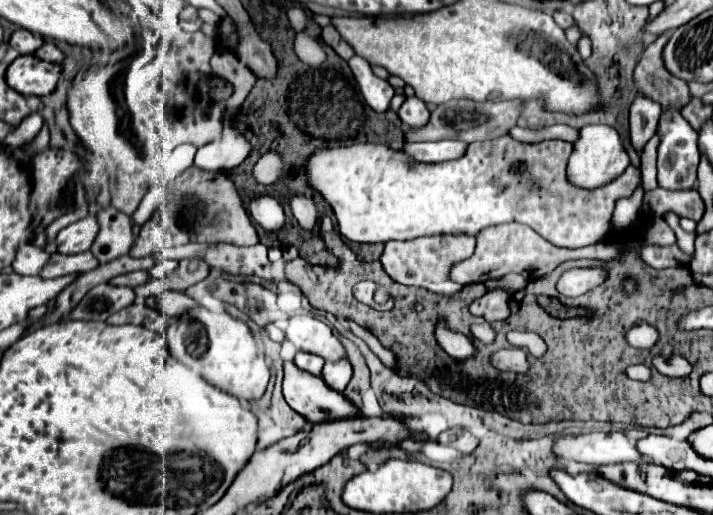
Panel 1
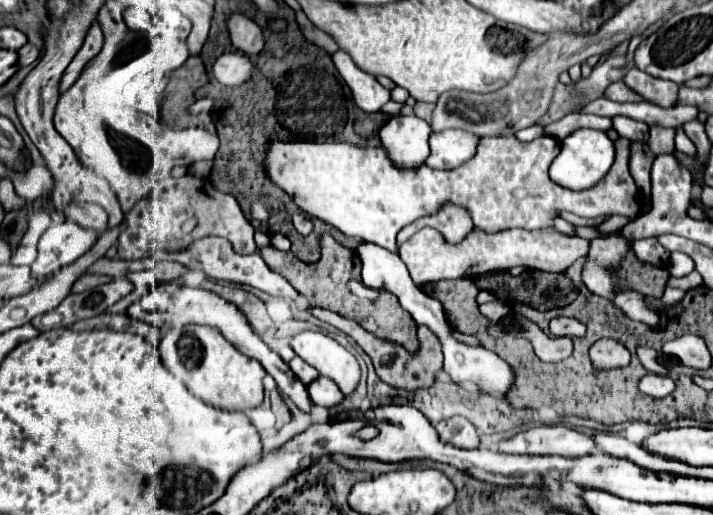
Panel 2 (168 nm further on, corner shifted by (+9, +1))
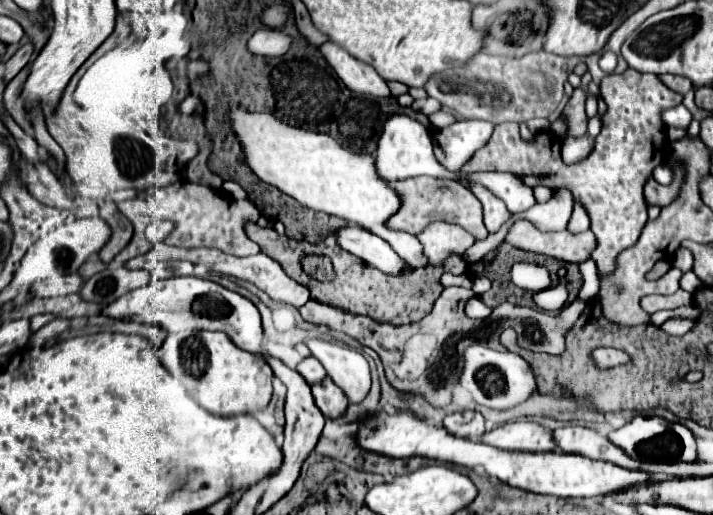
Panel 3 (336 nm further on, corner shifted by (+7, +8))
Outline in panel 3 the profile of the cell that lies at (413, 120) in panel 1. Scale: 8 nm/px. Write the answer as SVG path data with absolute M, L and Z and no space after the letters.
M395 114L385 122L385 130L379 138L377 152L375 152L375 170L381 180L407 180L415 176L435 176L435 178L447 178L455 180L455 173L445 170L433 154L433 140L429 130L419 124L417 120L405 116L405 114Z

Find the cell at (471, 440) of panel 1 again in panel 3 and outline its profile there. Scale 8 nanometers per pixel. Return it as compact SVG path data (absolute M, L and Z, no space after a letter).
M455 412L445 416L445 428L453 436L477 440L485 432L485 420L479 412Z

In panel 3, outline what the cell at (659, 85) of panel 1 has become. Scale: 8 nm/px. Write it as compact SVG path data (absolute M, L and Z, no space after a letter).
M577 88L571 96L571 100L567 102L567 106L563 108L561 116L567 118L567 134L561 136L561 140L565 138L579 138L585 134L587 130L587 114L583 110L583 104L585 104L585 94L581 88Z

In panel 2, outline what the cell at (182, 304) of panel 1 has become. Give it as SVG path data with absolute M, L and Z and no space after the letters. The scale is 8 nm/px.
M161 283L161 285L155 285L147 295L143 295L137 303L133 303L129 309L127 309L127 315L129 317L137 317L141 321L147 321L155 327L159 327L161 331L167 331L167 329L173 329L175 325L189 325L189 323L197 323L197 325L211 325L211 327L217 327L223 337L227 341L231 341L241 353L245 353L247 357L251 359L257 359L263 369L273 375L273 379L277 381L277 387L279 391L289 399L293 401L293 405L297 409L301 409L303 413L309 413L311 407L313 407L313 401L307 393L307 387L299 381L299 377L295 377L295 373L291 373L289 365L277 355L273 353L249 327L245 315L233 307L229 301L223 301L221 297L217 297L215 293L211 291L205 291L205 289L191 289L191 287L179 287L175 283Z

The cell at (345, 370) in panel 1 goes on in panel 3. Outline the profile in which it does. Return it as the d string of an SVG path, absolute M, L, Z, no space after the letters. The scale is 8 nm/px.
M325 378L319 384L311 386L313 390L313 398L317 408L323 412L325 418L341 418L349 406L349 400L345 398L343 390L339 386L335 386L335 382L331 378Z

